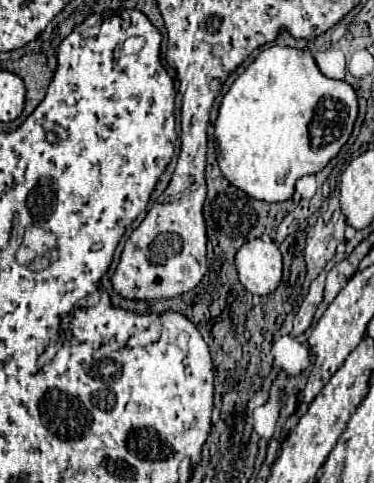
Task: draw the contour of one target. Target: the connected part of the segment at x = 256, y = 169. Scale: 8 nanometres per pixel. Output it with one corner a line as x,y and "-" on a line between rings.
272,45
260,51
260,55
232,83
220,103
218,119
214,123
214,135
220,151
220,171
234,187
254,199
266,203
286,201
294,195
296,179
318,173
334,155
338,155
352,133
356,113
358,101
354,89
346,81
324,77
310,51

